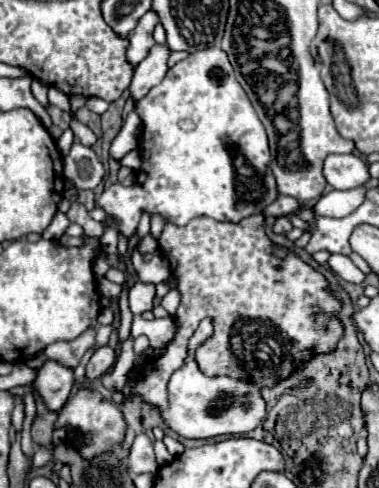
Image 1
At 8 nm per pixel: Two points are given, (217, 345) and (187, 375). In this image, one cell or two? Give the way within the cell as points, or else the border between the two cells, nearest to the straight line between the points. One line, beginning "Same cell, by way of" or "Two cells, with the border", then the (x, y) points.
Two cells, with the border (213, 318), (215, 323), (213, 336), (207, 342), (204, 342), (203, 346), (200, 346), (195, 357), (200, 370), (204, 371), (204, 374), (226, 376)

